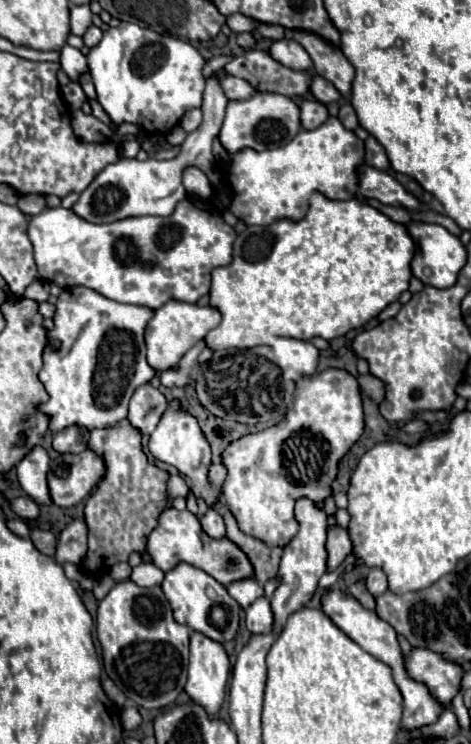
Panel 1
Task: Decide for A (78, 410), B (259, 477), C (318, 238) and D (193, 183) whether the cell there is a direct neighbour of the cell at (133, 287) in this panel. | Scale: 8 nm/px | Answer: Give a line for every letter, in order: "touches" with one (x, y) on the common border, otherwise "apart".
A: touches (110, 298)
B: apart
C: touches (221, 266)
D: touches (200, 198)

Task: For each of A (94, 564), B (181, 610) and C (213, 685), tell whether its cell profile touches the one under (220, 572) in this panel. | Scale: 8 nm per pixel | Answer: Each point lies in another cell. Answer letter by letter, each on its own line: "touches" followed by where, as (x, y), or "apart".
A: touches (156, 527)
B: touches (197, 568)
C: apart

